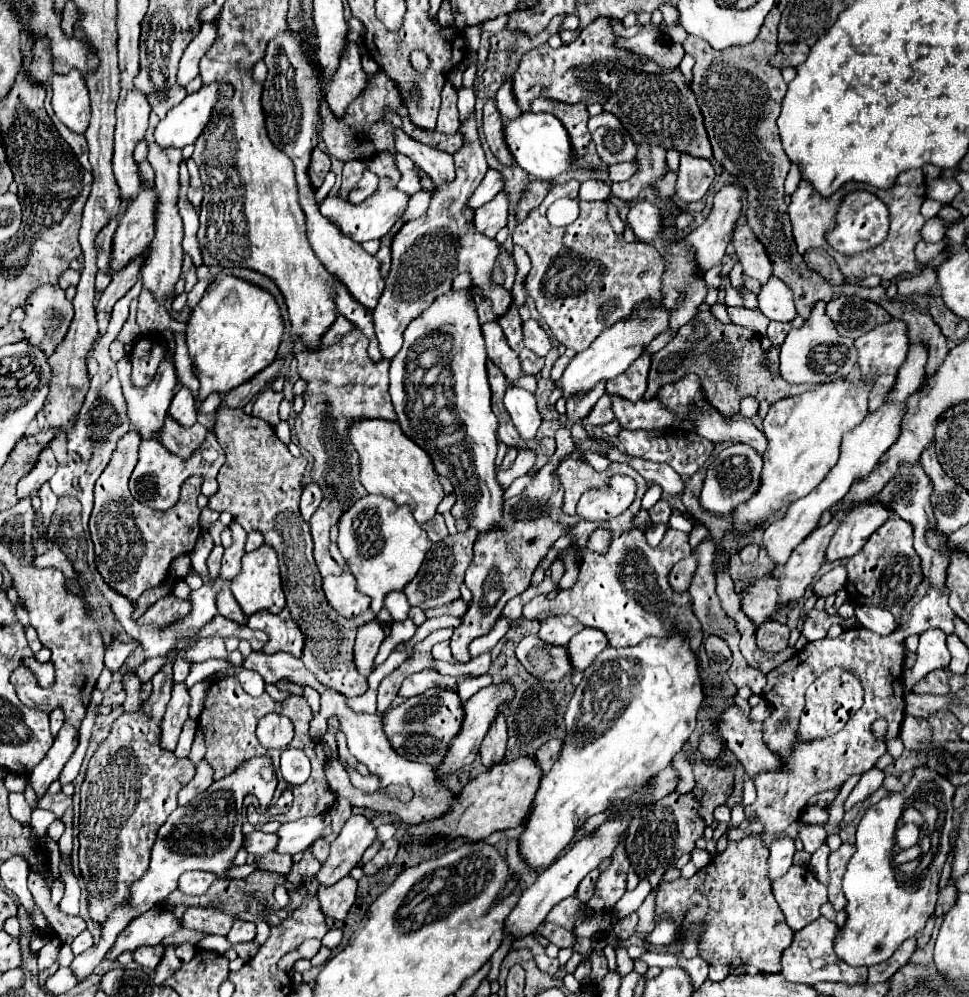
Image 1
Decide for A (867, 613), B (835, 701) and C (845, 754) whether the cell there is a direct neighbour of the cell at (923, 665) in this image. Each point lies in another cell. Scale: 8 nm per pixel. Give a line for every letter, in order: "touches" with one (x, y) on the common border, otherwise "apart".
A: apart
B: apart
C: touches (935, 628)

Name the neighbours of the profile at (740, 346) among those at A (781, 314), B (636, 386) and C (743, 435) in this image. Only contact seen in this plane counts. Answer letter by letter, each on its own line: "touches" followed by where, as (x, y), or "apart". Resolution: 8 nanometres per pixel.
A: apart
B: touches (646, 377)
C: touches (701, 390)

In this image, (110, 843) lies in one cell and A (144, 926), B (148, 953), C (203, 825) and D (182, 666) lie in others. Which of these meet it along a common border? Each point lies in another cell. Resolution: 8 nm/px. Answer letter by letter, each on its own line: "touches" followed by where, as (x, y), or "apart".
A: apart
B: apart
C: touches (144, 872)
D: touches (172, 672)

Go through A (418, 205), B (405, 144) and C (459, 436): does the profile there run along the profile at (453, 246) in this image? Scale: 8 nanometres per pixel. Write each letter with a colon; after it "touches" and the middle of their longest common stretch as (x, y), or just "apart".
A: touches (423, 213)
B: touches (454, 173)
C: touches (418, 316)

